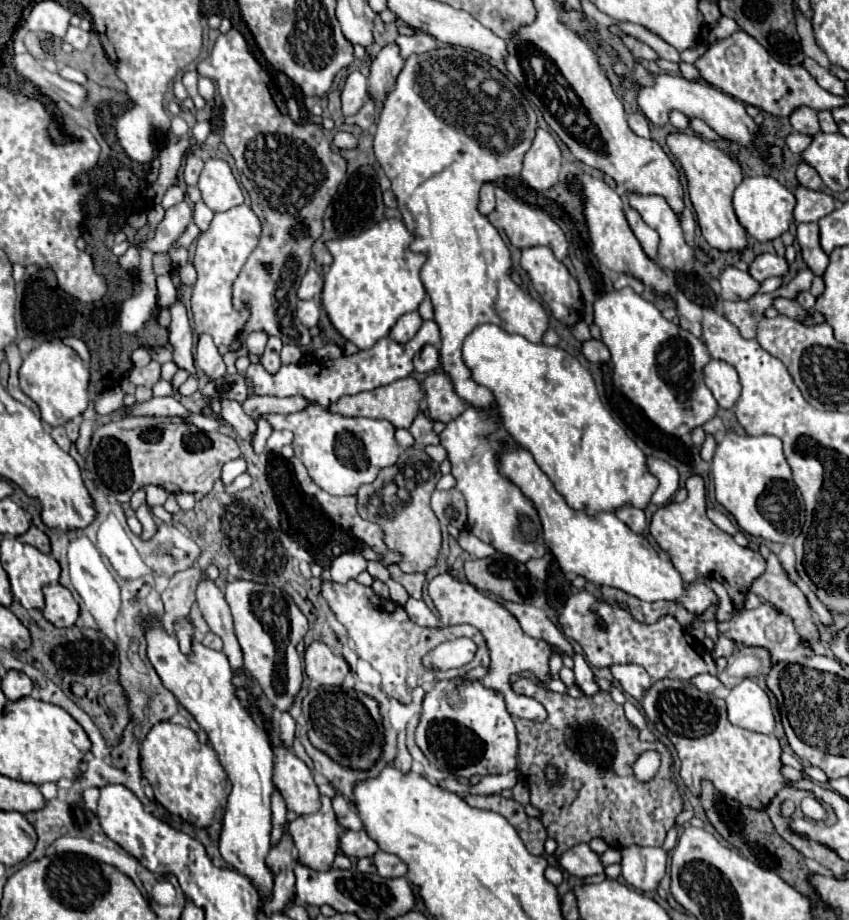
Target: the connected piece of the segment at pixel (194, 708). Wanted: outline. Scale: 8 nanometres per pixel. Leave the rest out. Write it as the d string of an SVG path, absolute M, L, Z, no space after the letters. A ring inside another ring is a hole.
M158 620L150 622L146 630L148 640L148 658L160 674L164 686L180 700L180 704L196 718L202 730L208 734L220 764L232 784L232 792L228 796L226 814L222 820L220 834L220 854L232 864L240 874L252 880L262 898L270 896L272 888L272 872L266 868L264 858L270 850L270 796L274 792L272 784L272 766L274 754L264 736L264 732L254 724L250 714L240 706L234 696L232 686L232 668L228 658L222 652L210 650L200 642L194 642L192 654L184 656L178 648L174 636L168 636L162 630ZM190 686L196 686L198 694L190 694Z

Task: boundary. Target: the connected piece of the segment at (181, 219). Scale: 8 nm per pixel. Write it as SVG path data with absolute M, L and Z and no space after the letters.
M178 202L172 208L166 210L162 222L156 228L156 234L152 240L146 242L146 246L152 252L168 252L170 244L186 230L186 226L192 222L192 208L188 202Z

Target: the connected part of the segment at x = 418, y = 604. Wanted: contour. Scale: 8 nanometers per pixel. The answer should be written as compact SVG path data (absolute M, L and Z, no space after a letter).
M410 598L408 602L406 602L406 612L408 612L408 616L410 616L410 620L412 622L416 622L418 626L440 626L440 620L438 620L438 616L422 602L422 600L414 600L414 598Z

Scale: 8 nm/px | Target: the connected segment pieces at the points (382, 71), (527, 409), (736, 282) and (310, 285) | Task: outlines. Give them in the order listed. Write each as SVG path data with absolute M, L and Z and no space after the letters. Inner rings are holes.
M392 42L392 44L386 44L378 56L372 60L372 70L370 70L370 94L376 98L378 106L382 106L386 94L392 90L394 82L396 82L396 76L400 74L404 66L404 60L400 56L400 48Z
M480 324L466 336L462 358L472 378L494 392L498 414L508 434L534 456L534 462L550 478L570 508L586 512L588 516L616 512L624 506L638 510L648 508L658 482L648 474L646 454L604 408L590 372L574 356L556 346L532 344L518 334L504 332L496 324Z
M728 266L720 274L722 298L726 300L748 300L758 292L760 282L756 282L748 272L742 272L734 266Z
M310 268L306 272L306 276L302 278L302 284L300 284L300 290L298 290L298 296L304 300L304 298L318 298L320 292L324 288L324 278L320 272L316 272L314 268Z

